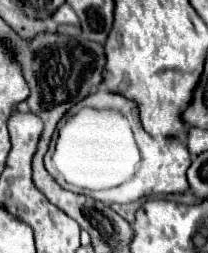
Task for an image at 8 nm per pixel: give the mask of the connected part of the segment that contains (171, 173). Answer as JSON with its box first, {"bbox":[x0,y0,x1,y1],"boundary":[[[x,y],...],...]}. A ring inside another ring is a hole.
{"bbox":[90,92,190,204],"boundary":[[[98,92],[98,98],[96,98],[96,94],[90,94],[90,106],[120,110],[130,120],[136,144],[138,144],[140,154],[142,154],[142,164],[140,164],[136,176],[132,180],[116,186],[116,188],[106,190],[106,202],[126,204],[126,202],[134,202],[134,200],[150,196],[150,194],[172,194],[172,192],[186,192],[188,190],[186,170],[190,166],[190,154],[188,154],[186,146],[178,138],[166,138],[166,140],[152,138],[142,128],[142,122],[140,122],[140,116],[138,116],[138,104],[134,104],[134,100],[124,100],[124,96],[118,96],[118,94],[112,94],[112,92],[108,92],[108,94]]]}

